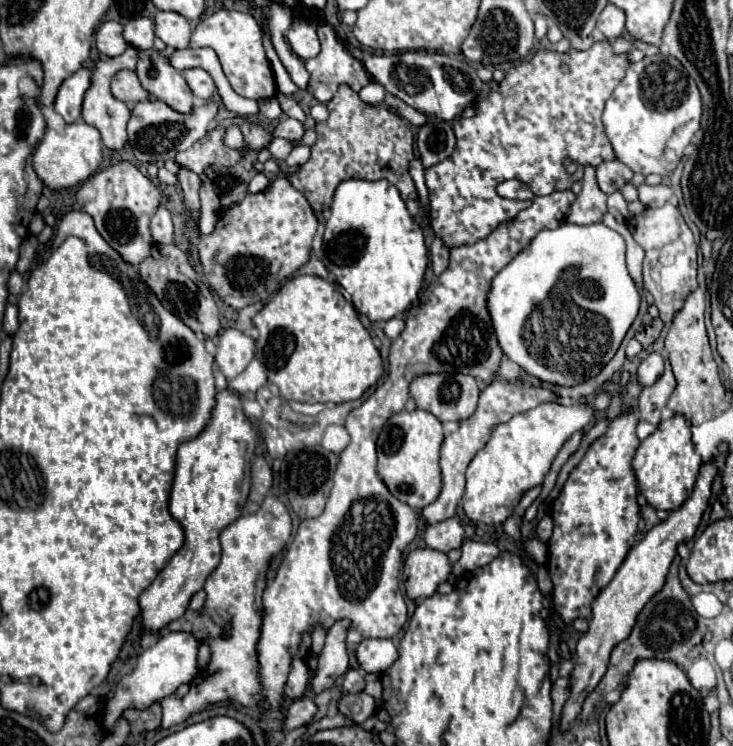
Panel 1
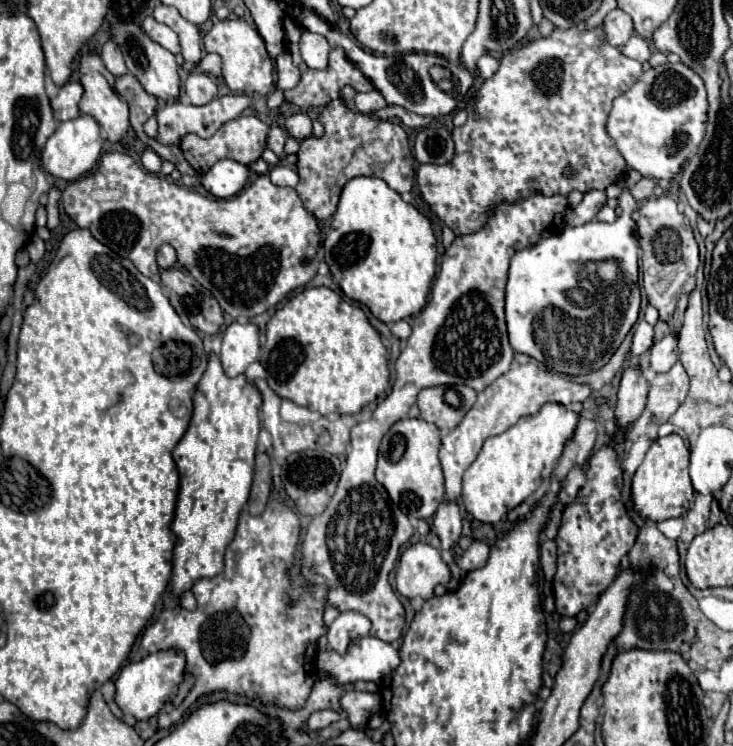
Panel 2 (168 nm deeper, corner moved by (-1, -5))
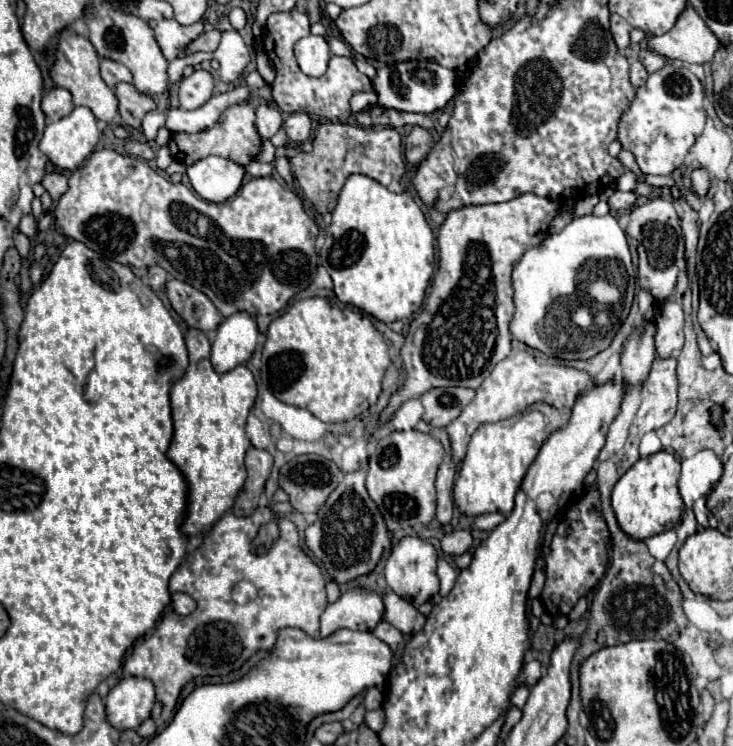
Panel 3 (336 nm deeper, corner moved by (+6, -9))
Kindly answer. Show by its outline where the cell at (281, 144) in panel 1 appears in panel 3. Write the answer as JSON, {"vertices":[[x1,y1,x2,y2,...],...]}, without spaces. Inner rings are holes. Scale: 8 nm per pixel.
{"vertices":[[261,104,257,108,257,120,255,120,255,126,257,126,257,132,263,140,269,140,283,124,283,114,273,108,273,106,267,106,267,104]]}

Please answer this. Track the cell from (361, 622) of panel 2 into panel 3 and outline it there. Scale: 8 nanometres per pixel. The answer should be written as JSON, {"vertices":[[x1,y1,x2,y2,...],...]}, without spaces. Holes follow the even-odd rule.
{"vertices":[[349,590,339,596,335,604,329,604,321,616,321,638,331,636,341,628,367,632,383,618,383,600,373,592]]}

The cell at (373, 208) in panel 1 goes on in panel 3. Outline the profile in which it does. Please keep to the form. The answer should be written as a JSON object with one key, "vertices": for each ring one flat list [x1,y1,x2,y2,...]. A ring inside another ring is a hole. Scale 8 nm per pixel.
{"vertices":[[353,174,347,178,339,192,333,222,325,232,325,244,321,248,321,264,333,278,335,296,343,304,351,304,385,324,411,318,423,304,425,290,433,276,433,260,433,232,411,194,393,194,363,174]]}

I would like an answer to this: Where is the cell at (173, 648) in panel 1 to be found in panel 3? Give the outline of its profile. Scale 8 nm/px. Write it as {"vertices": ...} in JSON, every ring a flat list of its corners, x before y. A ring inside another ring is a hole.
{"vertices":[[125,676,107,696,107,716,117,730,137,730,151,714,155,704,155,688,149,678]]}

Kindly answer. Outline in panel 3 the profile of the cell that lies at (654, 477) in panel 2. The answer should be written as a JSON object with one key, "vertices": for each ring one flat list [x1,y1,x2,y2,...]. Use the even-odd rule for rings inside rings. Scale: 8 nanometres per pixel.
{"vertices":[[659,450,653,456,639,458,625,476,619,478,619,482,613,488,613,510,617,516,619,526,631,536,631,538,647,538,665,530,671,530,681,512,685,510,681,494,677,490,681,462,673,452]]}

